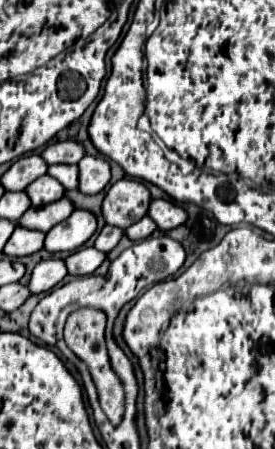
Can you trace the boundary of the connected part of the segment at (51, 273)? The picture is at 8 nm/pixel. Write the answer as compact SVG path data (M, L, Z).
M43 260L39 262L29 278L29 292L31 294L41 294L41 292L49 292L53 286L57 286L67 274L67 268L63 264L63 260Z

